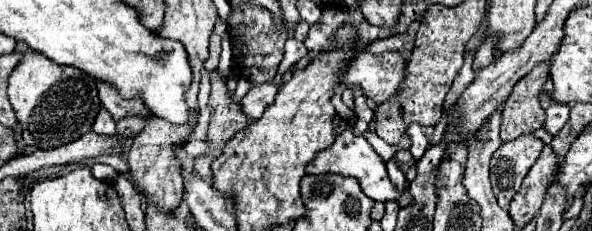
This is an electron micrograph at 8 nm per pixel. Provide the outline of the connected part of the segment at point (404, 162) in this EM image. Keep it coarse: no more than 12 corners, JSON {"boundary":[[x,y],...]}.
{"boundary":[[397,151],[393,159],[407,181],[415,179],[415,159],[409,151]]}

